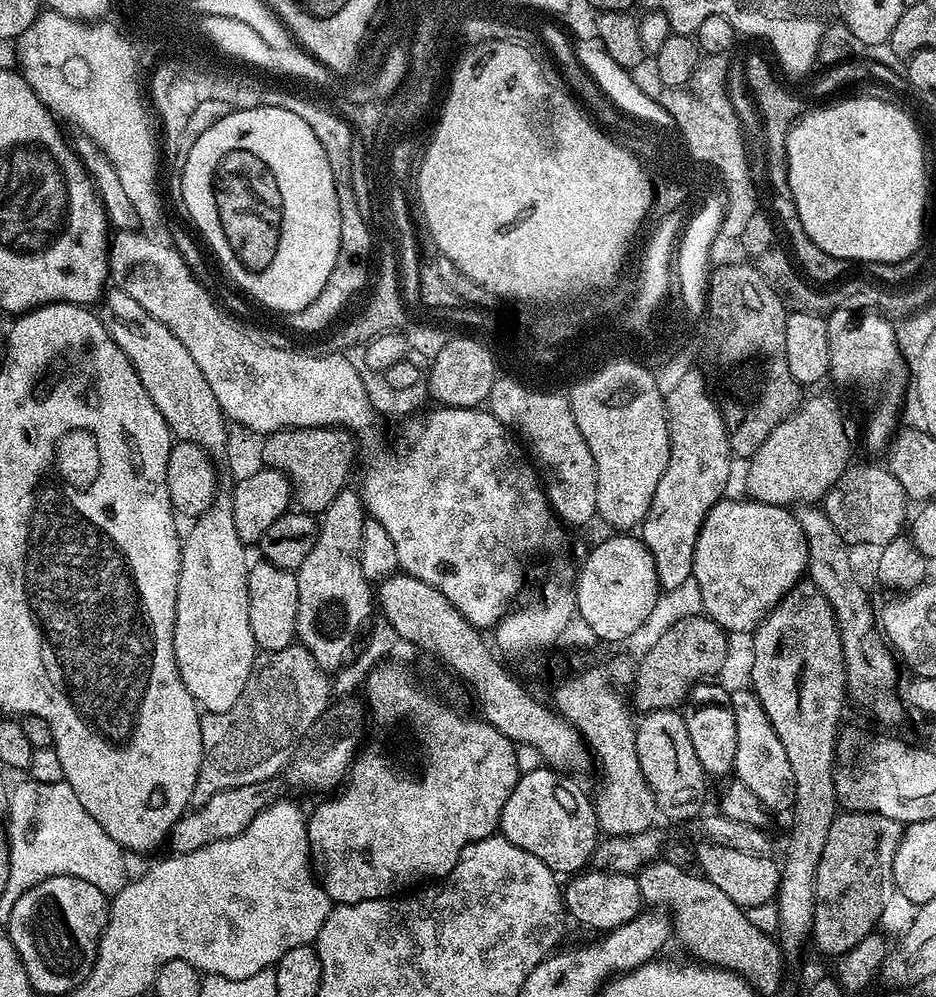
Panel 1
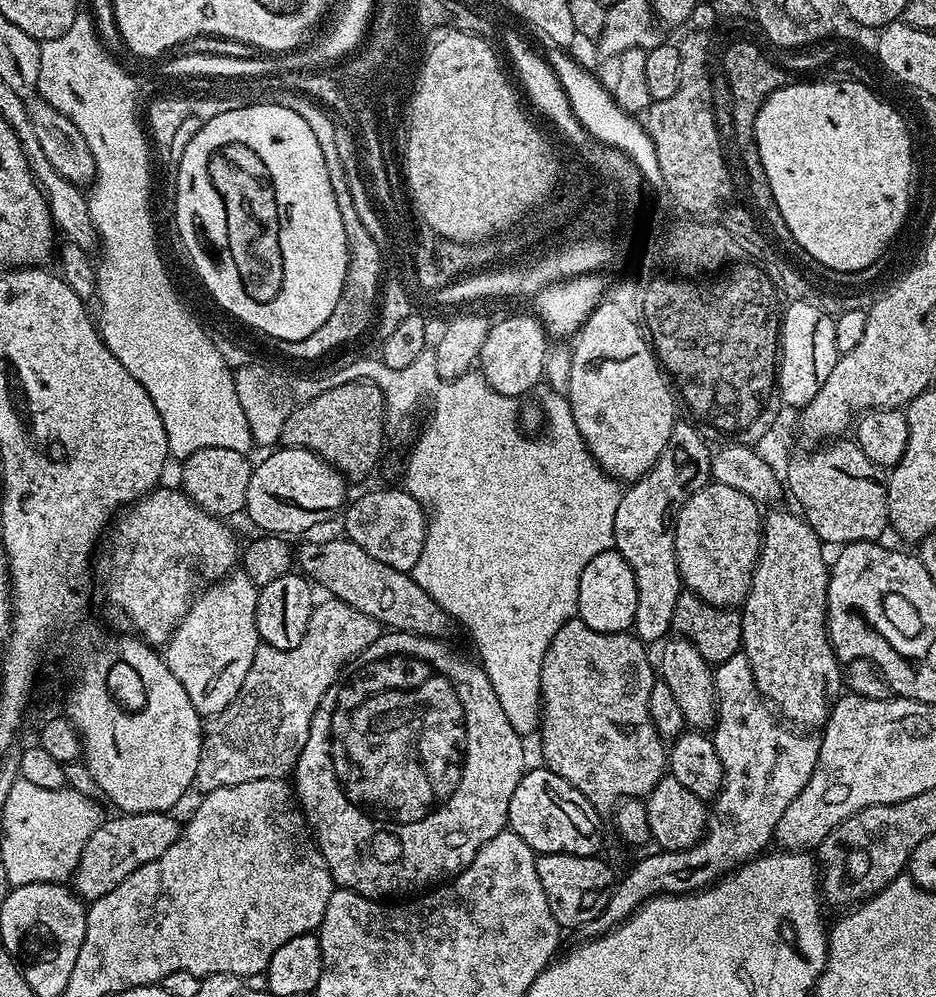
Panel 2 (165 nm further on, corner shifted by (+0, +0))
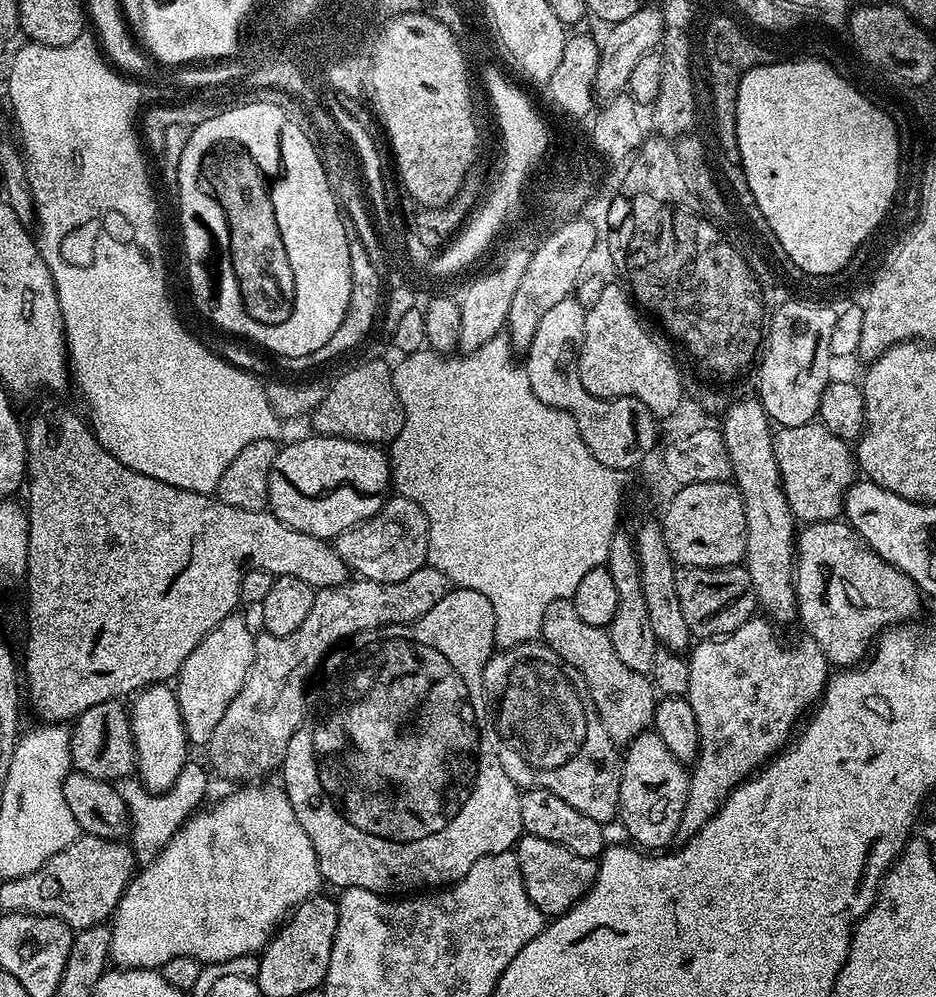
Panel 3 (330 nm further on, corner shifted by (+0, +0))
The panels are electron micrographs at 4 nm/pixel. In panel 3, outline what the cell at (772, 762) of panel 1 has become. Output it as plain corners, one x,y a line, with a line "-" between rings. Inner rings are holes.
757,614
728,636
700,640
691,649
692,656
687,657
690,686
686,698
690,706
694,706
694,718
698,718
700,753
690,768
686,806
676,831
677,841
694,838
694,834
718,814
721,804
742,781
759,772
776,753
785,751
802,717
824,695
830,665
826,654
822,654
822,646
806,634
801,635
797,644
783,644
775,627
771,619

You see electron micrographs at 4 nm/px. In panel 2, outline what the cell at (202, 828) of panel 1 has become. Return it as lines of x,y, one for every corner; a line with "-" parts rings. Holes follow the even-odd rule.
171,811
130,812
116,814
113,820
101,819
98,830
90,834
74,873
76,895
85,902
102,898
102,894
110,894
110,890
134,874
134,870
162,858
162,854
174,846
182,831
181,821
176,821
172,815

